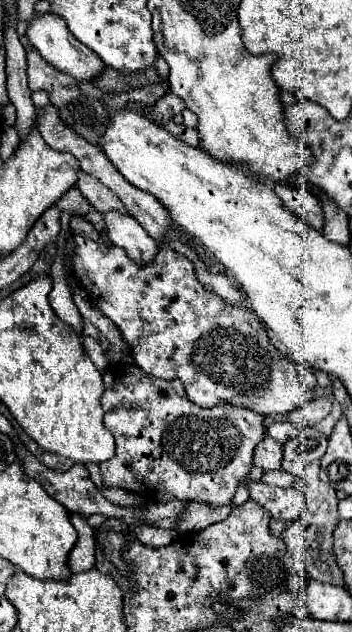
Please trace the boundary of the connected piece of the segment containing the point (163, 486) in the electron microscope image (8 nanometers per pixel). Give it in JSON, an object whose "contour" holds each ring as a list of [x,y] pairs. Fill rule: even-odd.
{"contour":[[[114,363],[104,371],[104,395],[102,395],[102,409],[104,409],[104,427],[116,439],[116,453],[112,459],[100,463],[102,483],[106,487],[120,487],[134,495],[140,495],[148,503],[168,503],[168,501],[200,501],[212,507],[228,505],[240,487],[246,483],[250,499],[262,505],[272,517],[282,521],[296,521],[302,519],[308,509],[304,497],[294,487],[280,489],[270,487],[262,481],[250,481],[248,475],[252,471],[252,457],[254,447],[262,441],[262,415],[242,409],[236,405],[216,405],[216,407],[198,407],[190,399],[186,399],[184,387],[180,379],[158,379],[144,373],[138,365],[130,363]]]}

